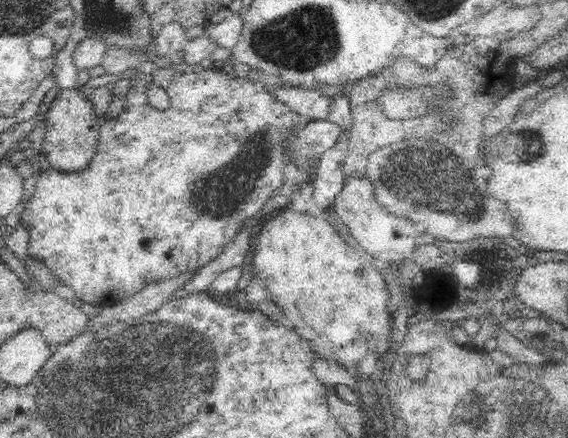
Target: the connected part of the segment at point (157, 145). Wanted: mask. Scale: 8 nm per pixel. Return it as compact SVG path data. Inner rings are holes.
M179 65L171 69L157 67L150 74L135 72L135 75L133 73L133 77L129 80L131 80L131 87L123 96L122 111L114 119L103 120L100 124L97 149L91 161L77 173L62 172L51 166L41 172L33 196L26 202L18 219L19 225L25 224L29 230L26 253L43 261L45 267L50 269L57 280L71 287L75 292L75 299L80 299L84 303L115 304L125 297L135 295L147 283L171 279L171 277L177 277L179 273L198 270L215 259L223 251L225 245L235 237L243 221L258 215L269 203L271 193L284 183L283 173L287 164L284 157L289 151L288 139L304 123L298 113L295 113L288 105L277 101L274 95L268 92L267 84L247 77L237 78L234 74L229 76L223 69L205 68L195 73L192 69ZM149 83L165 89L170 97L169 109L159 111L151 107L147 97Z

